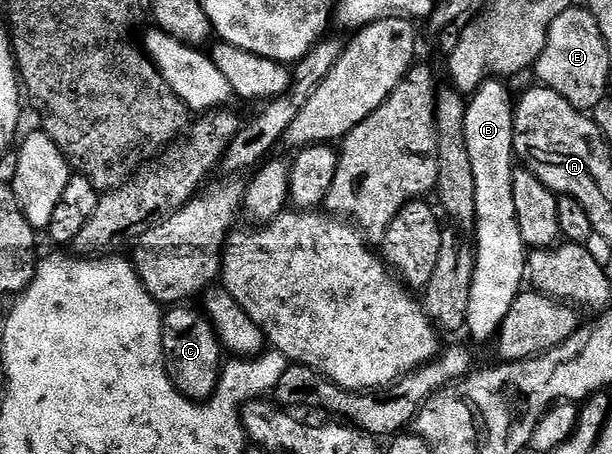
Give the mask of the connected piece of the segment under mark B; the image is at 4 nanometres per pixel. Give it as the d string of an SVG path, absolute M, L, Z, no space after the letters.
M487 80L485 84L479 88L475 94L469 95L466 104L466 115L464 116L464 141L468 144L468 161L472 164L472 176L476 179L476 216L472 227L473 233L478 233L478 251L472 255L474 264L474 275L472 276L472 292L468 296L468 316L466 317L465 329L470 330L470 334L478 342L486 342L497 335L499 328L504 324L504 316L508 316L508 308L512 308L512 304L518 299L519 294L524 290L524 279L526 278L526 255L528 247L524 244L524 240L520 236L520 224L516 224L516 200L512 200L512 180L514 179L514 171L516 169L516 159L514 157L514 107L512 94L510 98L510 90L505 81Z

